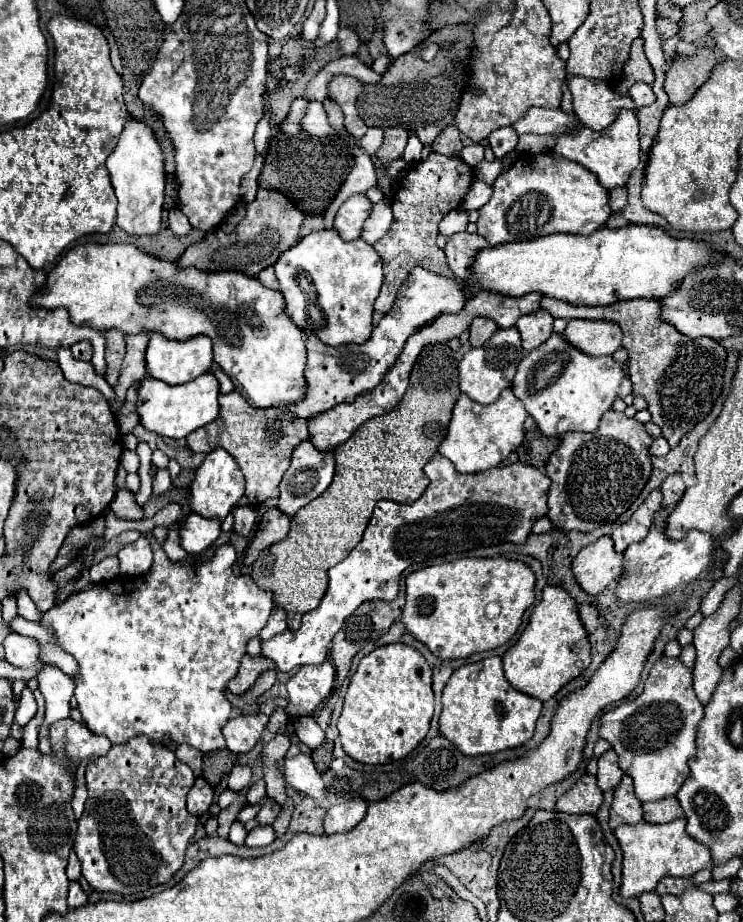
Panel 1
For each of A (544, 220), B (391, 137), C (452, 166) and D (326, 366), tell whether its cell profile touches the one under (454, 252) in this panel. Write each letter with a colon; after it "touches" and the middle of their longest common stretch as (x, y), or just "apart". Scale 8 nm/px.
A: touches (483, 238)
B: apart
C: touches (447, 262)
D: touches (457, 277)

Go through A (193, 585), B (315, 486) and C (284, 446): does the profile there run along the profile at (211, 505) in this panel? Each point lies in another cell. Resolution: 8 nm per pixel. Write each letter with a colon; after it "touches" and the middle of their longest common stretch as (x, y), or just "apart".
A: apart
B: apart
C: touches (235, 462)

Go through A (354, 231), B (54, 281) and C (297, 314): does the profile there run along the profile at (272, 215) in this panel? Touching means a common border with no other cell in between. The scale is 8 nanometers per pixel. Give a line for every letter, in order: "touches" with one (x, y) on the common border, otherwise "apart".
A: apart
B: touches (215, 270)
C: touches (284, 252)

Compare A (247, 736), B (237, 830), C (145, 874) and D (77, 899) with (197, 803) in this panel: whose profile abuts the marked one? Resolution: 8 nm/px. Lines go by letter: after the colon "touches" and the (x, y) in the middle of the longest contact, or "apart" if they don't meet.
A: apart
B: apart
C: touches (186, 801)
D: apart

